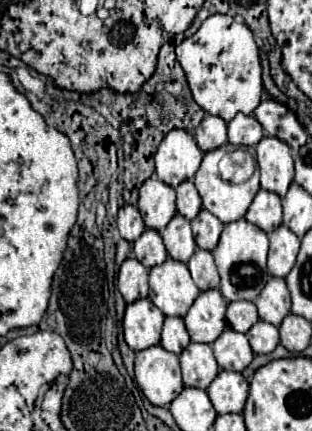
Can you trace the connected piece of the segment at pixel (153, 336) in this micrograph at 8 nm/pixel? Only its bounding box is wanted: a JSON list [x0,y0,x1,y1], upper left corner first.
[122,299,164,351]

